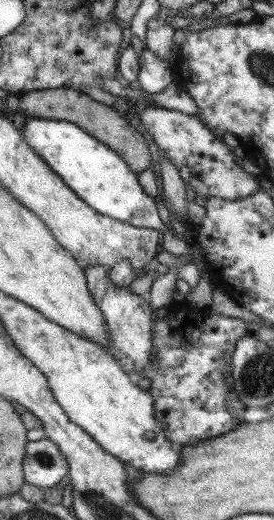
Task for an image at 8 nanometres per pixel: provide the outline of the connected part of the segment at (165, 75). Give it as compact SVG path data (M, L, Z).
M144 48L138 58L141 63L141 74L137 80L142 90L151 96L160 94L168 84L177 79L175 73L161 60L160 56L156 56L150 49Z

